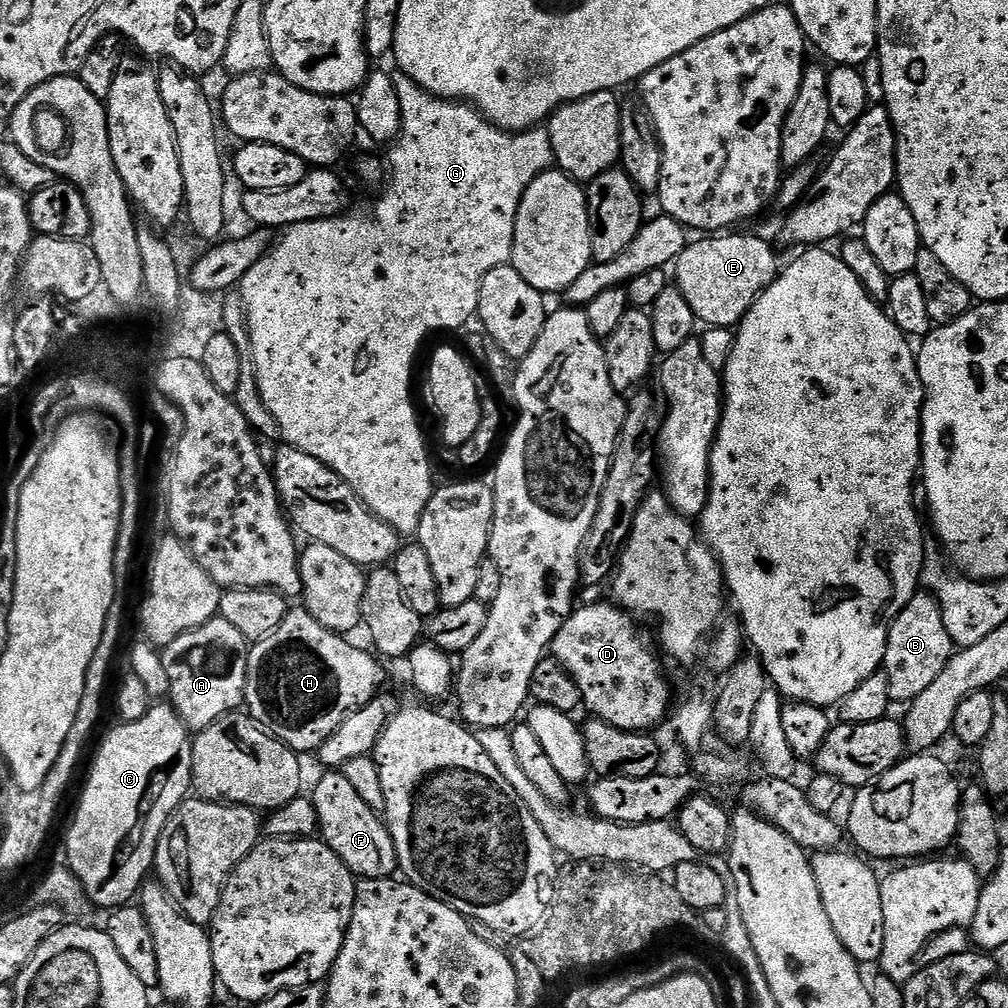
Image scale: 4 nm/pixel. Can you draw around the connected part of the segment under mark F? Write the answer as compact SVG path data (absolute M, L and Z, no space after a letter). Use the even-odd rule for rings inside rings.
M328 770L310 793L314 810L318 814L319 831L322 839L340 861L357 877L366 880L382 880L397 871L396 847L388 825L377 813L373 812L354 791L354 786L346 782L343 771ZM324 832L324 833L323 833ZM393 871L393 872L392 872Z

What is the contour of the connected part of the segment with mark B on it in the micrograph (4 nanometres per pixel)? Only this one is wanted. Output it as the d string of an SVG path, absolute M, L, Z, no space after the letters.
M918 594L898 614L886 642L882 671L886 674L892 700L914 701L946 669L954 653L946 622L942 620L938 602L930 594Z

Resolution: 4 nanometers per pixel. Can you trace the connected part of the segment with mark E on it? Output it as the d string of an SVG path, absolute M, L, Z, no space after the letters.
M712 234L707 238L696 238L700 240L693 239L691 243L689 243L688 247L682 250L682 254L677 258L674 265L674 271L676 271L676 276L674 272L675 287L680 289L680 293L684 298L686 298L686 302L690 302L690 310L694 310L697 321L699 321L701 325L710 328L732 328L733 326L739 325L741 318L748 313L753 302L755 302L755 300L757 300L757 298L761 296L774 281L776 281L776 277L778 275L778 264L776 268L776 252L767 244L766 241L763 240L762 237L732 235L736 234Z

